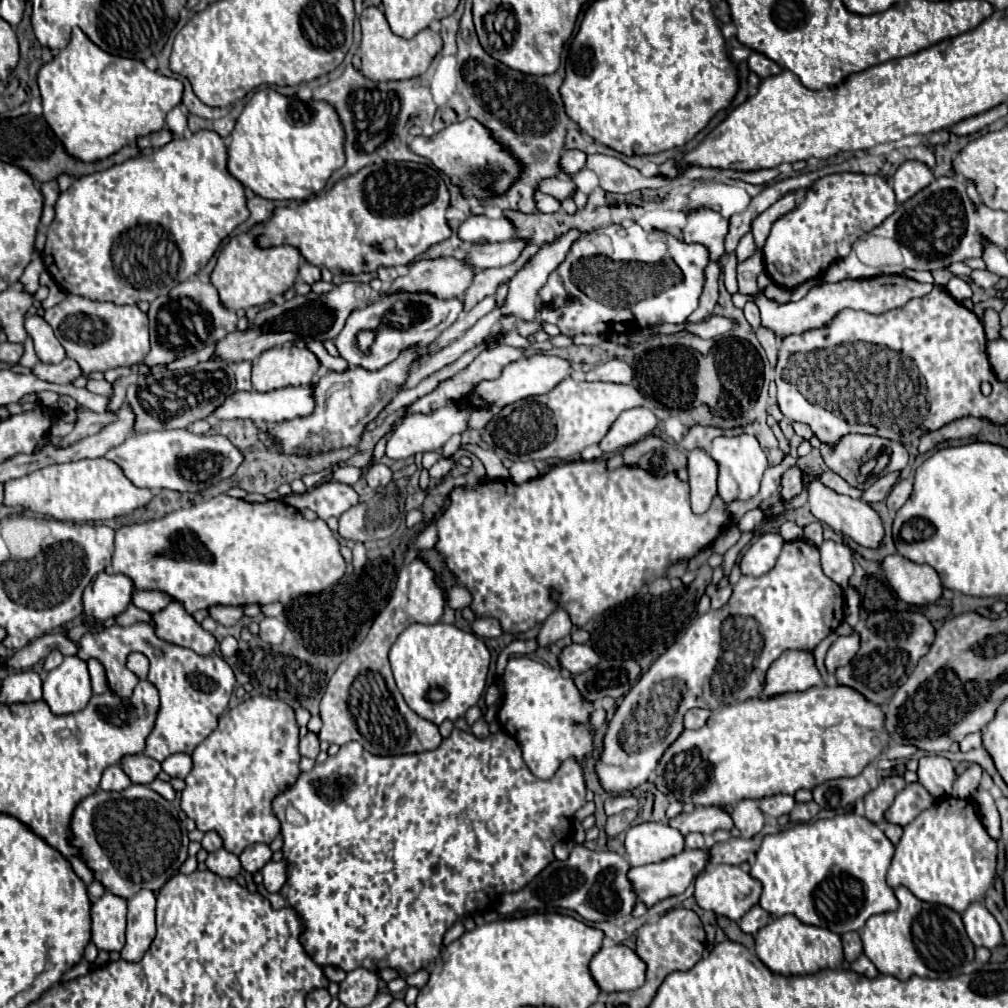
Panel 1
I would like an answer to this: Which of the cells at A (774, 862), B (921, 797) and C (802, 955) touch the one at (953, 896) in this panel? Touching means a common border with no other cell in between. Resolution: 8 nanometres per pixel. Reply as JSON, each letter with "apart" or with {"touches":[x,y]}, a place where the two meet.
{"A":{"touches":[887,870]},"B":{"touches":[920,813]},"C":"apart"}

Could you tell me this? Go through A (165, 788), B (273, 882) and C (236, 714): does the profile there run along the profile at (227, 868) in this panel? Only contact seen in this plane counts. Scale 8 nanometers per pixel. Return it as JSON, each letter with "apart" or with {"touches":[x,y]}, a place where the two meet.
{"A":"apart","B":"apart","C":{"touches":[229,851]}}

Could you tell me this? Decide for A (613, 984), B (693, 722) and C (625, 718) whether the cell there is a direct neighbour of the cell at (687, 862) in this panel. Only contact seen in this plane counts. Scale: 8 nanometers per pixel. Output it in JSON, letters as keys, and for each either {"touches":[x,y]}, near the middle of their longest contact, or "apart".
{"A":"apart","B":"apart","C":"apart"}

